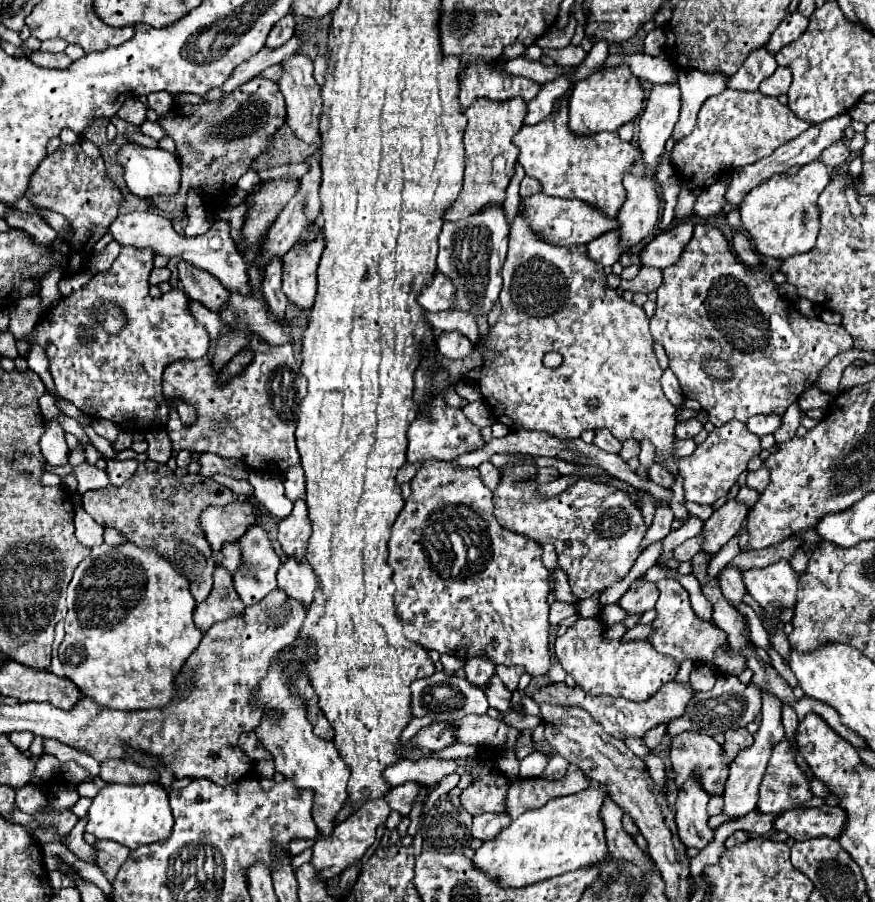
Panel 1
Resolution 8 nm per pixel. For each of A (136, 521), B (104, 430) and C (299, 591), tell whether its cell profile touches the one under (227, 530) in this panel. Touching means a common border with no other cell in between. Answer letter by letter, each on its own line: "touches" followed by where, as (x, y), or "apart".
A: touches (203, 527)
B: apart
C: apart

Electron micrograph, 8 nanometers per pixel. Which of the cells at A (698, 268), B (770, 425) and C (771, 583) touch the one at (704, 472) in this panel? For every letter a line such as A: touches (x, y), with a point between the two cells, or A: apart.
A: touches (731, 420)
B: touches (750, 430)
C: apart

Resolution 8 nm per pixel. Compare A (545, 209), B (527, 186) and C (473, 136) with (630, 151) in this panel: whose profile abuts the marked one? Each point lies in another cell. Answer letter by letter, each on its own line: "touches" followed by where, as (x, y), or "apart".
A: touches (581, 200)
B: touches (536, 179)
C: touches (515, 144)

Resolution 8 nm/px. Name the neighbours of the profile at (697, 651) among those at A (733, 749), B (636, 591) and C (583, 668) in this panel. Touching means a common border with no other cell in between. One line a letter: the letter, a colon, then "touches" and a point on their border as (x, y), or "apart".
A: apart
B: touches (658, 596)
C: touches (662, 652)

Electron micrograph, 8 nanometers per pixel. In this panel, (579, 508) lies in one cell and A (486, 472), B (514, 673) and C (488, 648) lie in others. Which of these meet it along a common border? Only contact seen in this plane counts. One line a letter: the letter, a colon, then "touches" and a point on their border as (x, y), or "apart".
A: touches (498, 482)
B: apart
C: touches (507, 528)

